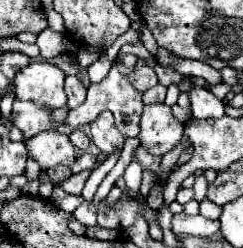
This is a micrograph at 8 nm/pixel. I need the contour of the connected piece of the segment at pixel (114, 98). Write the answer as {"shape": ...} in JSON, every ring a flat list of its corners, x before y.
{"shape":[[113,65,111,71,109,71,109,75,101,83,91,83,89,85,85,103,81,103,79,107,71,109,65,123,71,125,71,127,81,127,81,125,91,123,101,111,111,111,115,115,117,129,125,137,137,137,139,135,139,117,141,117,141,111,143,111,143,99,141,97,143,97,143,93,133,87,133,83,129,81,129,77,125,73,121,73,117,69,117,65]]}

